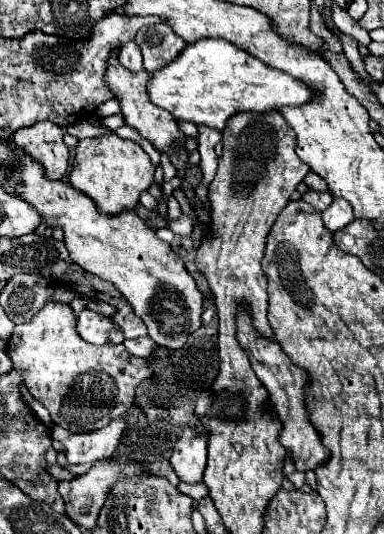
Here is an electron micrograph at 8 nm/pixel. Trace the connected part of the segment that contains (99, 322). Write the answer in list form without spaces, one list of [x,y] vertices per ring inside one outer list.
[[[88,309],[78,315],[76,331],[84,341],[92,345],[118,345],[124,341],[122,331],[114,329],[114,323],[108,317]]]

